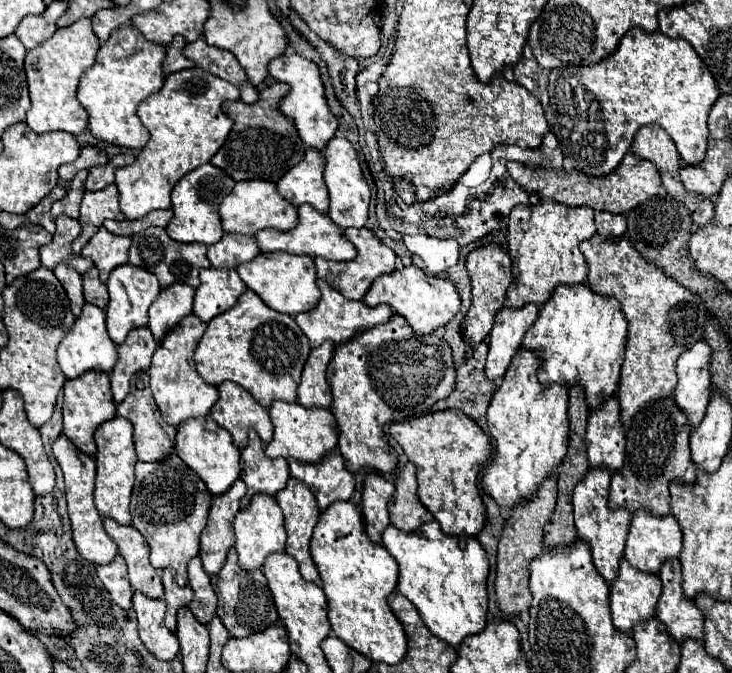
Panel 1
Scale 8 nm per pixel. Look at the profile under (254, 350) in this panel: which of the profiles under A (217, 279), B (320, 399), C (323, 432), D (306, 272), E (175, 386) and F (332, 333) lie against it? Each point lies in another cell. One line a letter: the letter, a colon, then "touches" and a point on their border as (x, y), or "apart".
A: touches (228, 308)
B: touches (301, 375)
C: touches (281, 400)
D: touches (267, 304)
E: touches (195, 363)
F: touches (302, 332)

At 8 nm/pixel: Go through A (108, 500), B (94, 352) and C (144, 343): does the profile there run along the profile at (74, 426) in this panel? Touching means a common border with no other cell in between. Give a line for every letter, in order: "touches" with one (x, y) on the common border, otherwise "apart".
A: touches (94, 434)
B: touches (88, 372)
C: touches (110, 390)

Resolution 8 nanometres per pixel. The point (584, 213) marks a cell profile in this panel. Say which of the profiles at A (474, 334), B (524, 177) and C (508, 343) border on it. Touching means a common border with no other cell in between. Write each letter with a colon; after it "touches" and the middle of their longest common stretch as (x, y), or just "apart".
A: touches (511, 274)
B: touches (567, 205)
C: touches (522, 306)

